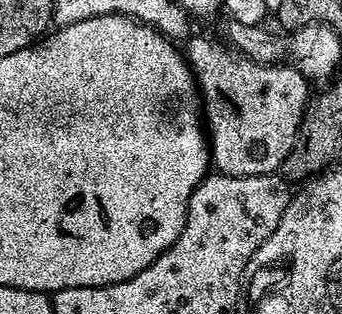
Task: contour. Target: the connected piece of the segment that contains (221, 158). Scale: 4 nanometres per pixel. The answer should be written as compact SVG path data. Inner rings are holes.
M197 36L191 37L184 46L186 61L194 71L200 87L200 98L204 103L204 122L208 127L213 169L219 174L232 176L260 176L281 171L282 161L288 156L288 152L294 150L296 144L302 111L308 101L308 81L293 64L254 63L252 59L222 46L214 46L212 39Z

